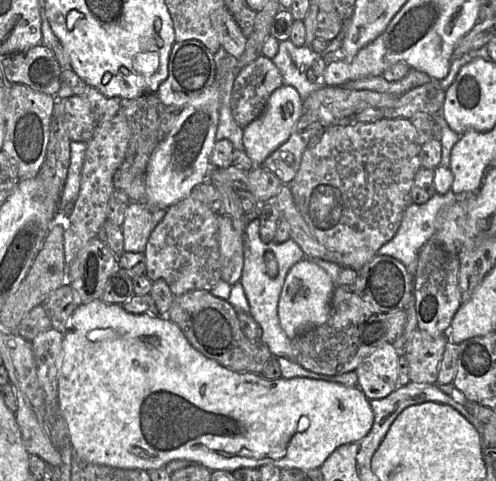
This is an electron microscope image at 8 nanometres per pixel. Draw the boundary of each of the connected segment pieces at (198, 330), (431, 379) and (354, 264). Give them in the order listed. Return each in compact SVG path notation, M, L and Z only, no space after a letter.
M192 290L176 296L167 318L176 324L189 343L200 353L236 372L260 374L273 356L268 346L249 340L241 329L237 310L228 300L220 299L207 290Z
M418 328L414 331L404 353L409 363L410 382L437 384L441 360L448 341L449 331L438 336L431 336Z
M381 119L376 122L358 122L350 125L332 125L326 128L319 142L309 146L303 153L297 174L291 181L290 188L294 202L314 237L326 248L342 255L341 267L359 270L377 254L378 250L396 234L404 212L410 204L410 190L421 166L422 146L417 141L416 129L410 119Z

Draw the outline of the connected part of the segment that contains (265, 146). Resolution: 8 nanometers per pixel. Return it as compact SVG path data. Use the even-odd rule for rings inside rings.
M283 84L268 99L263 113L243 128L244 151L254 166L261 166L265 159L288 140L303 114L303 100L298 91Z

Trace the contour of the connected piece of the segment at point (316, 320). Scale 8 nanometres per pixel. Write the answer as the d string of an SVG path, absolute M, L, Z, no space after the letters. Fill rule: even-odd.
M305 257L291 267L278 301L279 322L289 339L295 339L328 320L335 287L336 283L328 273L312 259Z

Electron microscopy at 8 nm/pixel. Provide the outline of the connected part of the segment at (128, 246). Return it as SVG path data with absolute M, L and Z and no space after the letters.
M131 202L125 211L121 226L124 238L124 252L144 253L153 229L163 219L167 209L148 203Z

